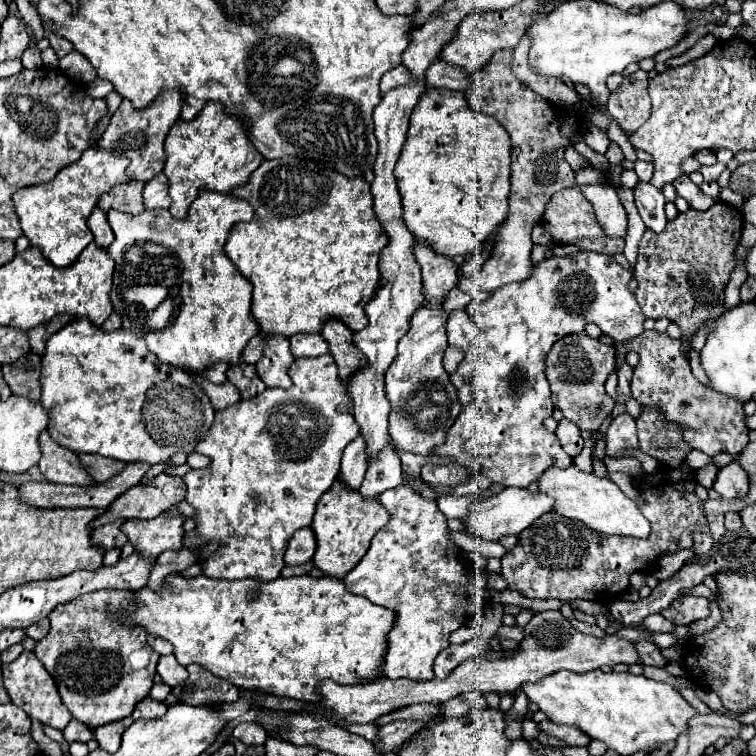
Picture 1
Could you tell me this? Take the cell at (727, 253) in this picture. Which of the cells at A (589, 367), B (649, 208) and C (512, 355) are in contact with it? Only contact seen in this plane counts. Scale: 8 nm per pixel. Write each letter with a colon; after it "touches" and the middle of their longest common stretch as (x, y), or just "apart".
A: apart
B: touches (657, 232)
C: touches (640, 304)

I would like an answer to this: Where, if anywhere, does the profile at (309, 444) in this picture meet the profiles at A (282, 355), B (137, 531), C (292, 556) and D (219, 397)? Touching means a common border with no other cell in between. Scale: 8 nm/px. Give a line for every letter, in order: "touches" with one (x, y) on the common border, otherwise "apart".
A: touches (289, 377)
B: touches (181, 539)
C: touches (288, 541)
D: touches (228, 407)

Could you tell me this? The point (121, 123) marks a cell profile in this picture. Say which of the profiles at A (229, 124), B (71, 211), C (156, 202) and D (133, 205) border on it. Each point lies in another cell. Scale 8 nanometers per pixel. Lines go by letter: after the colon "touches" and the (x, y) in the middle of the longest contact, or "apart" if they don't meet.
A: touches (163, 145)
B: touches (117, 155)
C: touches (153, 177)
D: touches (137, 181)

